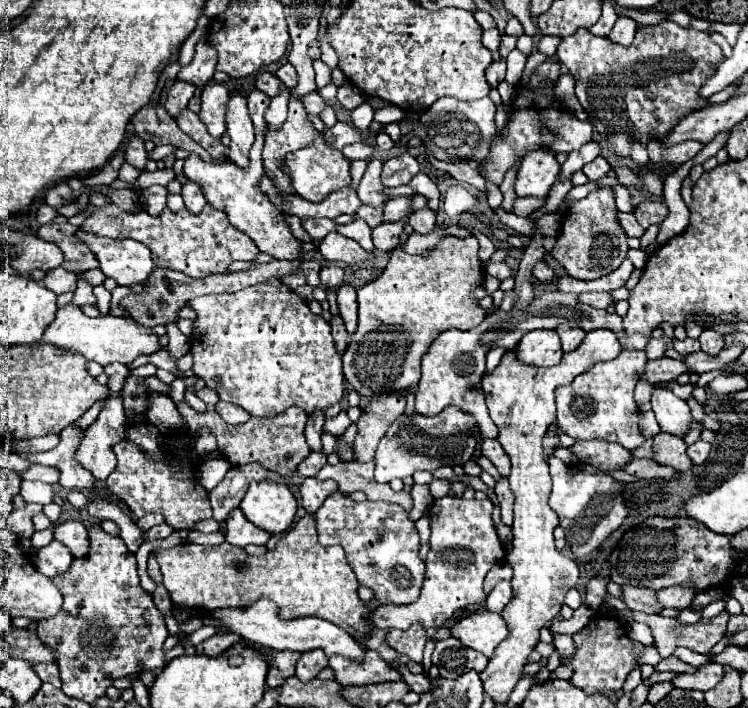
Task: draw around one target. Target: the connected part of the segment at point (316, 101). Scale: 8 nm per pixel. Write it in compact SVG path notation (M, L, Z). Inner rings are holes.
M311 93L311 95L303 97L303 105L305 105L307 113L317 115L317 117L319 117L319 115L325 111L325 107L327 107L327 103L325 103L317 93Z

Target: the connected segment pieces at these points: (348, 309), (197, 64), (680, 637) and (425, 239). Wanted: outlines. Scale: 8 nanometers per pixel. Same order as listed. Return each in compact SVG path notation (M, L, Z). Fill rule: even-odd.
M351 285L339 287L337 305L341 311L341 319L345 323L345 329L347 329L349 337L353 337L357 331L357 297L355 297L355 289Z
M201 37L201 41L197 43L197 51L195 51L193 61L187 67L181 67L177 79L191 83L195 87L205 87L213 79L215 65L217 65L215 49L211 49L207 39Z
M619 611L617 613L627 623L639 621L651 627L655 637L657 649L671 649L659 651L661 657L671 657L677 647L689 647L697 653L709 653L713 645L721 641L725 635L725 627L729 621L729 613L723 611L711 621L697 621L693 625L681 625L673 617L661 617L657 613L641 613L641 611Z
M433 229L431 233L427 233L427 235L419 235L419 233L413 233L409 239L407 239L407 243L405 245L401 245L401 247L397 247L397 249L401 249L401 251L405 251L405 253L421 253L421 251L425 251L425 249L429 249L431 245L437 245L437 241L441 241L443 237L447 237L447 231L445 229Z

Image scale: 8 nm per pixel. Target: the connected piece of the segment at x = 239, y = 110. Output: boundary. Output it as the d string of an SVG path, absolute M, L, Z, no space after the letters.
M233 95L227 109L227 133L231 137L229 161L241 169L249 167L249 149L255 141L253 123L247 111L247 99L243 95Z

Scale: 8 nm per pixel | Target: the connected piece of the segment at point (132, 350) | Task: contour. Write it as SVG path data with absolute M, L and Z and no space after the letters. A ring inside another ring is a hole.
M73 305L57 309L57 317L45 329L41 341L51 343L67 353L83 355L85 359L97 361L101 365L107 365L113 361L131 363L139 355L151 355L161 347L157 335L149 333L147 327L141 327L133 319L121 319L121 317L113 317L113 315L103 315L97 319L91 319L79 307L73 307Z

